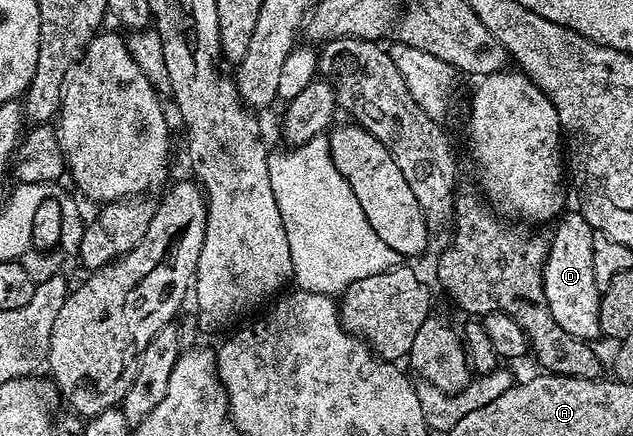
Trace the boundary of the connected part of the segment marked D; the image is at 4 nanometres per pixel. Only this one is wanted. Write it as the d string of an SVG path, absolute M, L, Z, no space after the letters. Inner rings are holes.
M578 213L564 214L554 227L551 248L543 266L543 288L545 301L549 303L549 313L553 313L553 321L557 321L565 333L584 341L599 339L601 289L597 285L597 277L593 277L593 237L596 232L587 224L585 217Z

